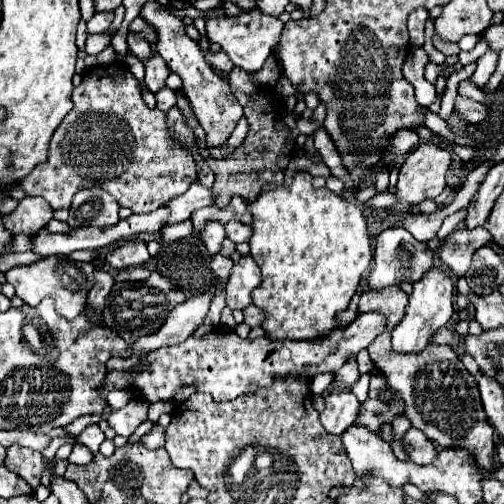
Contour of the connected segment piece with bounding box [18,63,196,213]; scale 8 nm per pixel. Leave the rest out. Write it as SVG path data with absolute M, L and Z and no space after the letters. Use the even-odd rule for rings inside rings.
M122 63L88 69L84 73L82 83L72 91L70 99L74 107L64 117L60 127L54 131L46 163L36 165L36 169L32 169L32 173L22 177L18 183L18 187L26 195L40 195L50 203L54 211L58 211L58 209L70 209L76 191L100 185L108 189L122 207L130 207L132 213L150 213L166 205L172 197L182 195L196 179L196 161L192 151L174 137L174 131L166 123L166 115L158 109L150 109L144 103L136 77ZM100 165L104 169L106 165L110 165L108 175L116 175L116 185L102 185L106 173L100 171Z

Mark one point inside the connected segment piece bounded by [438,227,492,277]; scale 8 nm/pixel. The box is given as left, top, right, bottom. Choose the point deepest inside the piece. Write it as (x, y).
(457, 248)

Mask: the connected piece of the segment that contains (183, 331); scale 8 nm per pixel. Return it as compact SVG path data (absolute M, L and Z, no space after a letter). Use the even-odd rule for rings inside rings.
M206 293L206 295L196 295L196 297L190 297L188 301L180 303L178 307L174 307L166 321L162 323L162 327L154 333L148 333L144 337L138 337L134 343L132 343L132 357L128 357L126 361L116 361L116 367L120 369L130 369L132 365L138 365L140 363L140 355L142 351L156 351L160 347L168 347L172 343L182 343L184 339L188 339L196 327L204 321L204 315L207 315L210 307L210 299L212 295ZM198 315L200 315L200 321L198 321Z

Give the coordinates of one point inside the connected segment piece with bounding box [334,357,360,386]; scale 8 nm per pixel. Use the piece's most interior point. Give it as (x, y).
(349, 375)

